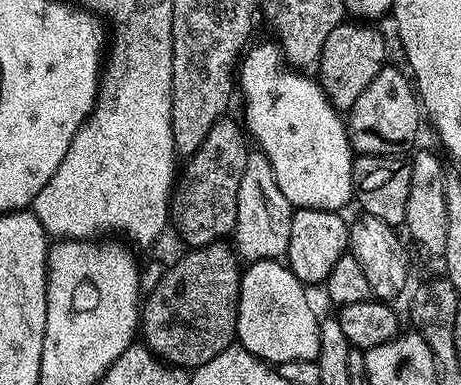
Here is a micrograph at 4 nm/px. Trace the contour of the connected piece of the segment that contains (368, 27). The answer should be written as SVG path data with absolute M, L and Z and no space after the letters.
M342 23L327 35L327 43L323 43L323 51L319 58L319 84L321 90L329 97L337 110L348 111L363 95L367 83L379 75L379 71L386 64L385 58L385 41L381 38L381 33L369 23Z

